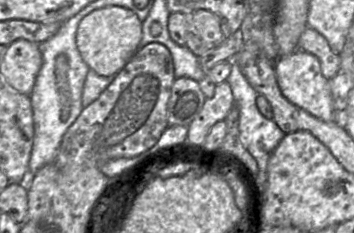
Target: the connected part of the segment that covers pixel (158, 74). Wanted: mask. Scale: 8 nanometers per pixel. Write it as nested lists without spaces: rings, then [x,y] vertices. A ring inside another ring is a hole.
[[[152,42],[139,49],[128,61],[124,68],[115,75],[112,83],[103,91],[97,100],[85,107],[76,121],[68,128],[64,134],[59,149],[59,154],[68,158],[68,163],[75,163],[83,166],[95,166],[101,170],[102,165],[111,159],[136,157],[152,148],[161,137],[164,130],[168,127],[167,122],[167,103],[171,93],[171,87],[175,80],[173,59],[170,51],[163,44]]]

